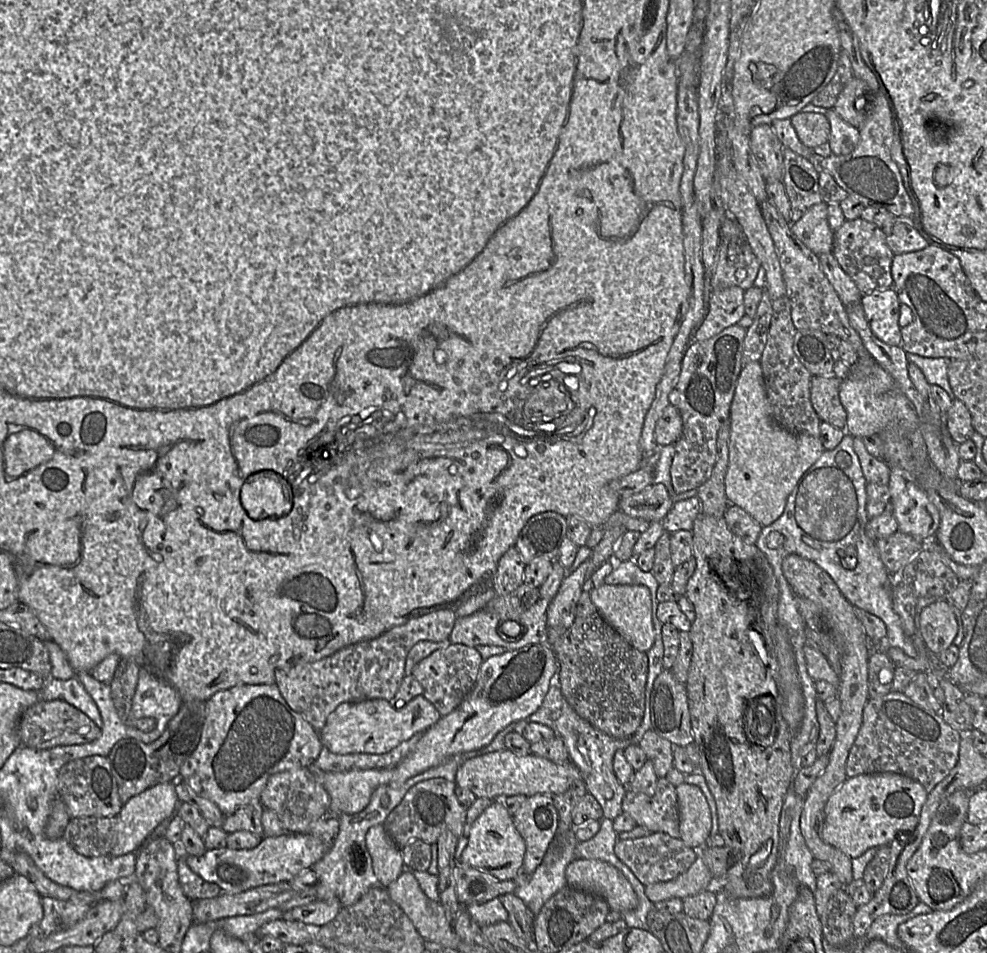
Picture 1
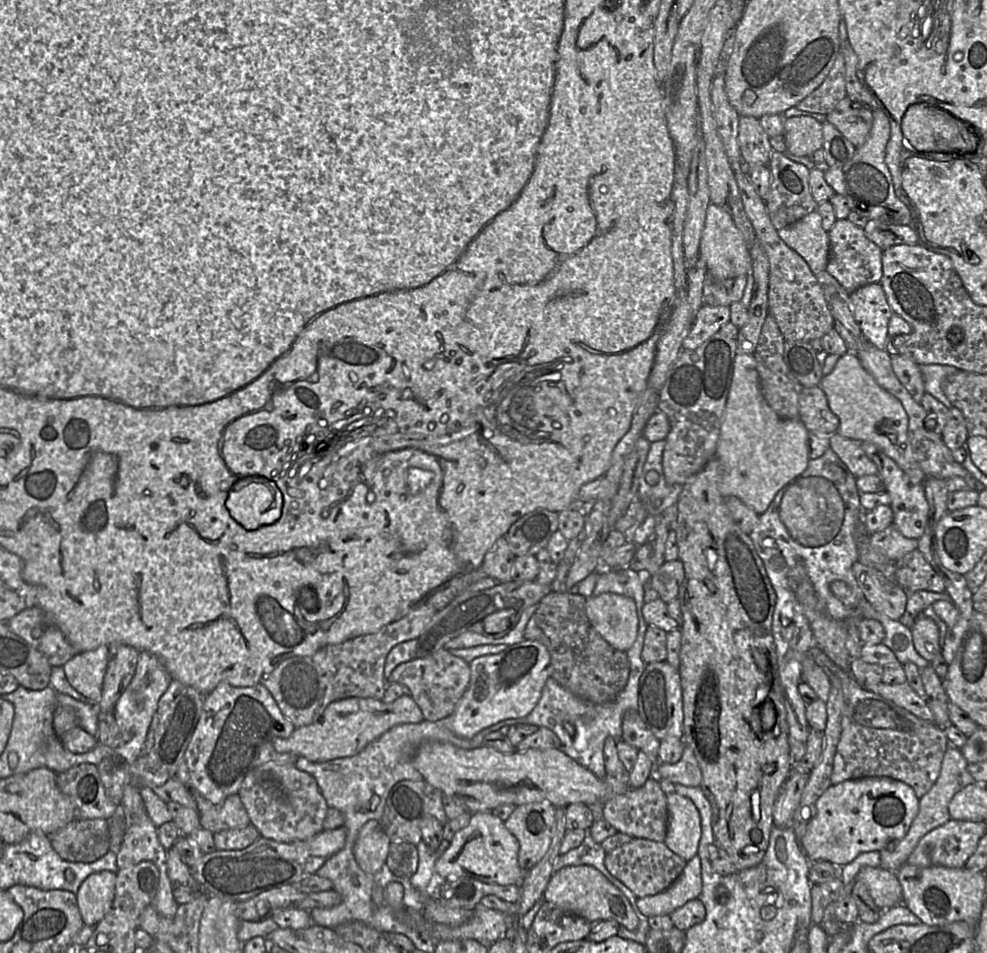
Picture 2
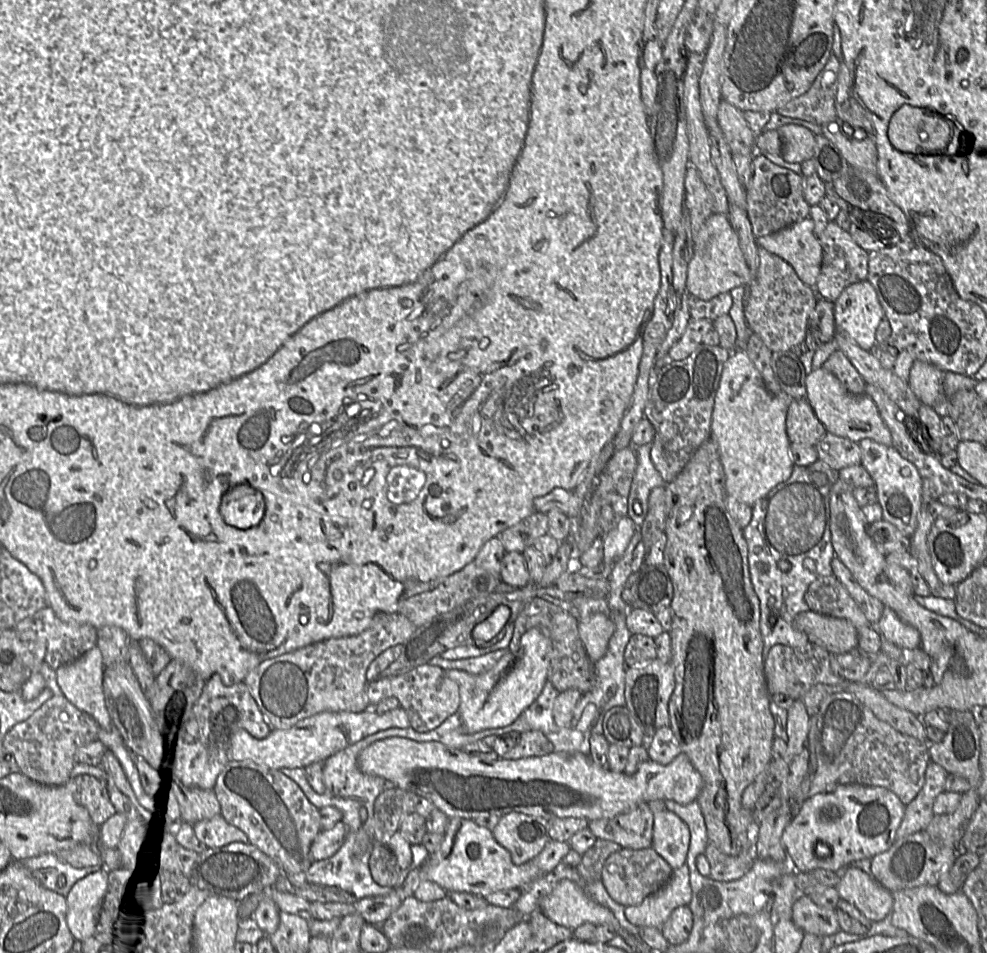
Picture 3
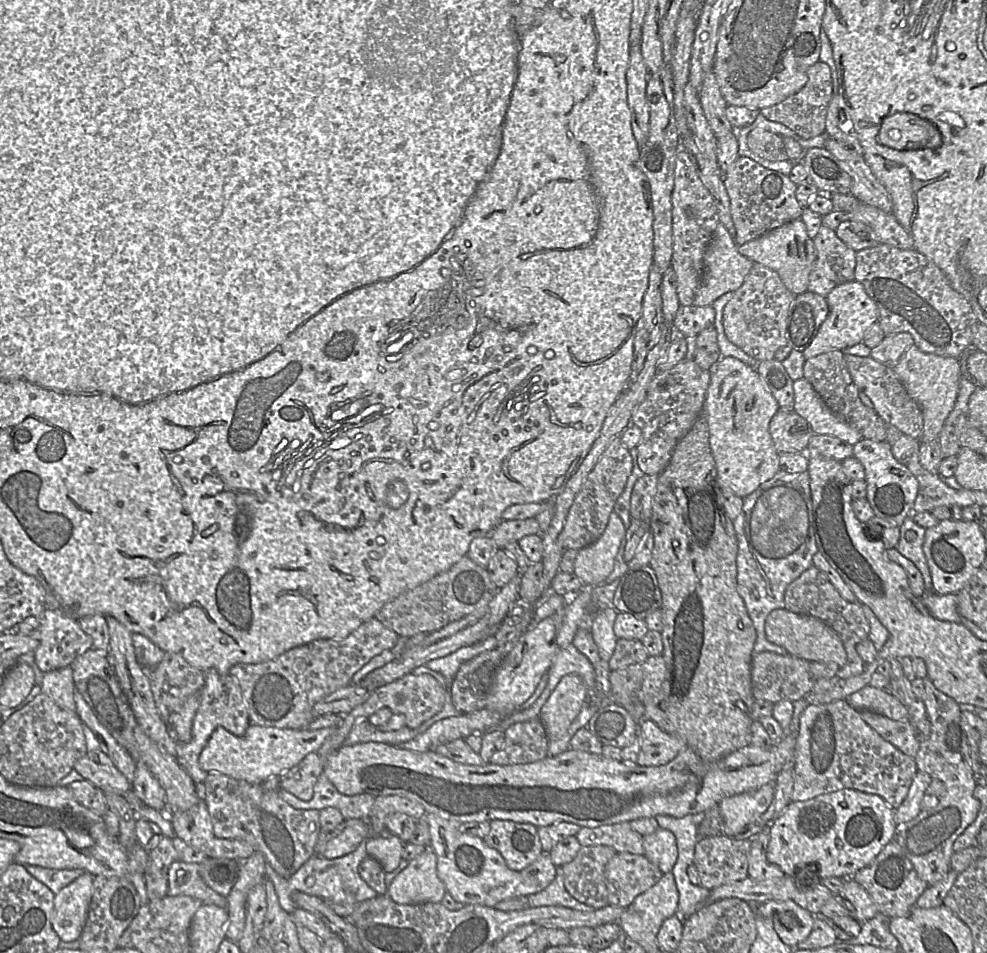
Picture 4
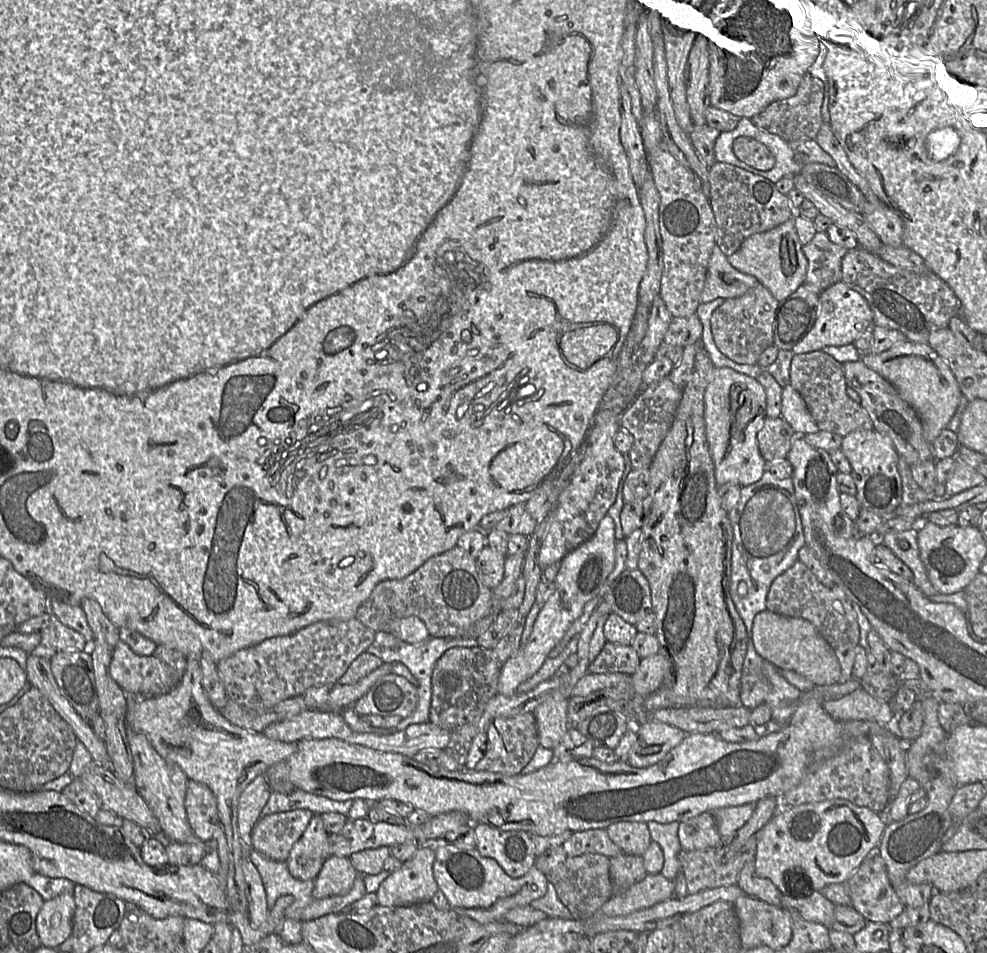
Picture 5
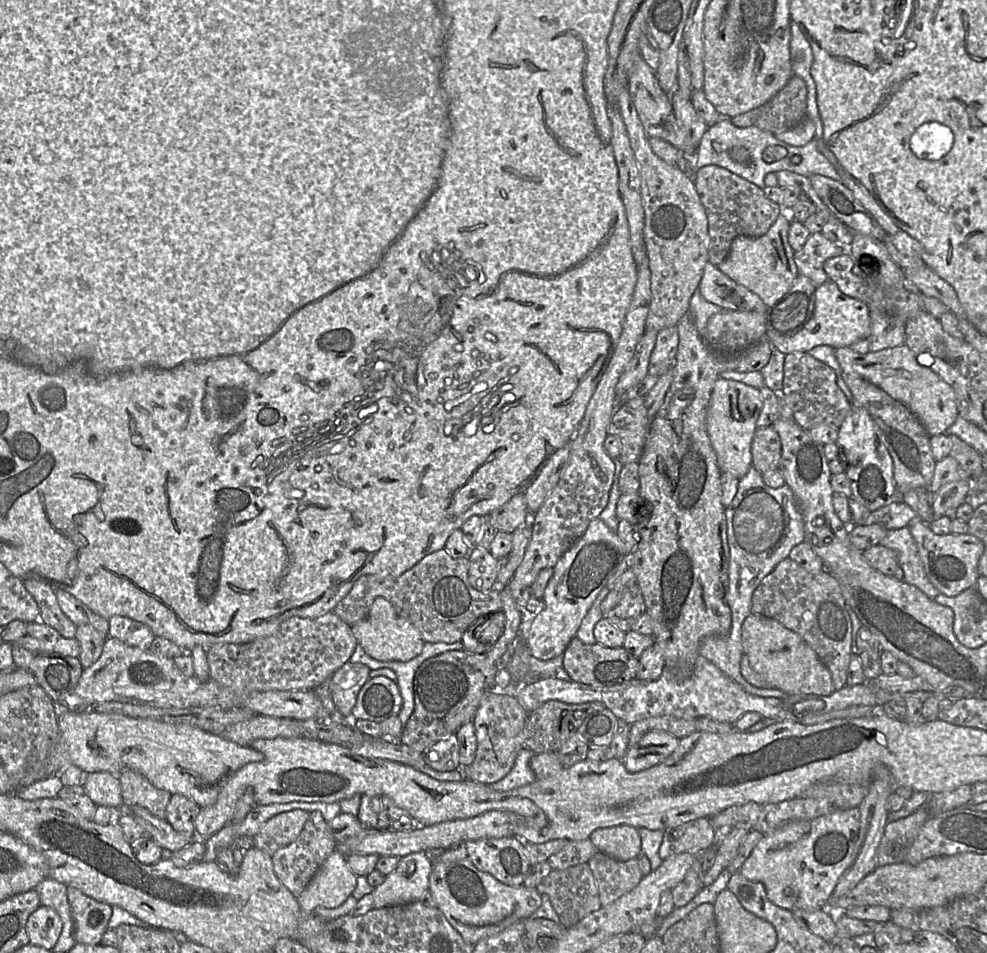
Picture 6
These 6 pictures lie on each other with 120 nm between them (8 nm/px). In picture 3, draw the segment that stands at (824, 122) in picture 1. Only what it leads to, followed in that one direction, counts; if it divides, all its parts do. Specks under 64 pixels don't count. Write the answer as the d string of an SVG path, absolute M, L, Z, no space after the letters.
M787 124L777 129L781 141L781 156L789 163L799 163L814 155L815 134L808 128Z

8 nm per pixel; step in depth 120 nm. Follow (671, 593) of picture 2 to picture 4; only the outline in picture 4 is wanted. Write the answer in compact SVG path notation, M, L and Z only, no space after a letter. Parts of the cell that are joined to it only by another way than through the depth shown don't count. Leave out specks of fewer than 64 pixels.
M649 565L629 567L619 578L611 602L618 613L628 613L638 619L645 619L651 612L660 609L661 603L657 577Z

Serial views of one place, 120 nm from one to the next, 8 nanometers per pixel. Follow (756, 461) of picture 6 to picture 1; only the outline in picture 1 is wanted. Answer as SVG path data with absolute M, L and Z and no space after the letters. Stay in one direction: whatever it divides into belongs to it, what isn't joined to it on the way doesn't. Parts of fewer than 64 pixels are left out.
M812 376L810 400L822 422L845 429L847 412L839 397L843 379L832 376Z

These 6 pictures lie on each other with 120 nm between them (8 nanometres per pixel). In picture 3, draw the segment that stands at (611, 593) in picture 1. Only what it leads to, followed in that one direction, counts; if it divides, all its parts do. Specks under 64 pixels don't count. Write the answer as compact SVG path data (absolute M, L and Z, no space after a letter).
M598 612L579 619L578 630L587 655L596 662L605 655L615 624L608 615Z

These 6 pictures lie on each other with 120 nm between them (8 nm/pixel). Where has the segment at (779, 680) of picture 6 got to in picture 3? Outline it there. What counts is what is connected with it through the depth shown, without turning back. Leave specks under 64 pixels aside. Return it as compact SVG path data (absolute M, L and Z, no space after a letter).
M809 610L797 614L793 625L807 635L810 643L825 648L832 655L857 648L859 634L849 620Z

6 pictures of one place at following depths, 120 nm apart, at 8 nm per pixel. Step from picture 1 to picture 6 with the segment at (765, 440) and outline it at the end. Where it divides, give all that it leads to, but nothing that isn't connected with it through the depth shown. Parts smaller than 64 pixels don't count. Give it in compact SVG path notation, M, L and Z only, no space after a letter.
M722 377L716 380L708 404L706 427L722 473L730 473L740 479L752 467L751 444L762 406L760 390Z

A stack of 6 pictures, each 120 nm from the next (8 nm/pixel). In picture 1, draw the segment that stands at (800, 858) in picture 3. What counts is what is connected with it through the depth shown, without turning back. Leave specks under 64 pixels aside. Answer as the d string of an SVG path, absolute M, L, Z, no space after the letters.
M869 773L848 778L826 803L821 838L850 858L858 858L868 849L879 849L912 832L928 794L918 781L898 773Z

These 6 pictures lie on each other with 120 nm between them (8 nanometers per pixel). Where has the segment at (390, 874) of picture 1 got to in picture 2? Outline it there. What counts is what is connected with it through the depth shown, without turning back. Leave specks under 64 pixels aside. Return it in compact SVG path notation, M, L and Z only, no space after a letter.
M369 820L360 829L354 845L354 857L359 868L375 874L385 865L391 841L379 820Z

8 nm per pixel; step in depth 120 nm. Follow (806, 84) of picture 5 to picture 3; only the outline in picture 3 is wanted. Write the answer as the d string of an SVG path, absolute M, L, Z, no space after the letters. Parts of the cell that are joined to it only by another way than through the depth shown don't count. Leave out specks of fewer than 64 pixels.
M833 54L816 77L810 89L776 112L823 126L836 117L835 100L840 63Z

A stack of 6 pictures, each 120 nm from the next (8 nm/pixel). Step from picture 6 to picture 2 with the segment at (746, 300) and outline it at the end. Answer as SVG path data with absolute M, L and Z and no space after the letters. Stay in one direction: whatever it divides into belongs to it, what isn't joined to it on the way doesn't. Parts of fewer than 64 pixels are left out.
M710 204L707 208L704 228L699 244L699 260L703 261L709 278L724 280L740 275L748 275L751 271L752 261L749 254L749 246L741 231L737 228L731 216Z

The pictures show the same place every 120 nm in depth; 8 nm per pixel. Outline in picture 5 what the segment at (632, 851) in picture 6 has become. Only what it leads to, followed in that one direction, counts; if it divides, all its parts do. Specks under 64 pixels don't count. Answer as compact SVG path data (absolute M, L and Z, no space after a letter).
M617 822L609 825L606 831L612 842L626 855L642 856L652 841L645 822Z

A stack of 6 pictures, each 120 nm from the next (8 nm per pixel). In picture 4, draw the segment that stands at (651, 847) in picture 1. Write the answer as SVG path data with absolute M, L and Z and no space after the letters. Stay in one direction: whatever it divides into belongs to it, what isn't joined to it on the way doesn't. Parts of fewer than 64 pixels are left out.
M617 853L605 868L609 905L628 908L638 895L655 885L663 875L661 870L644 855Z

